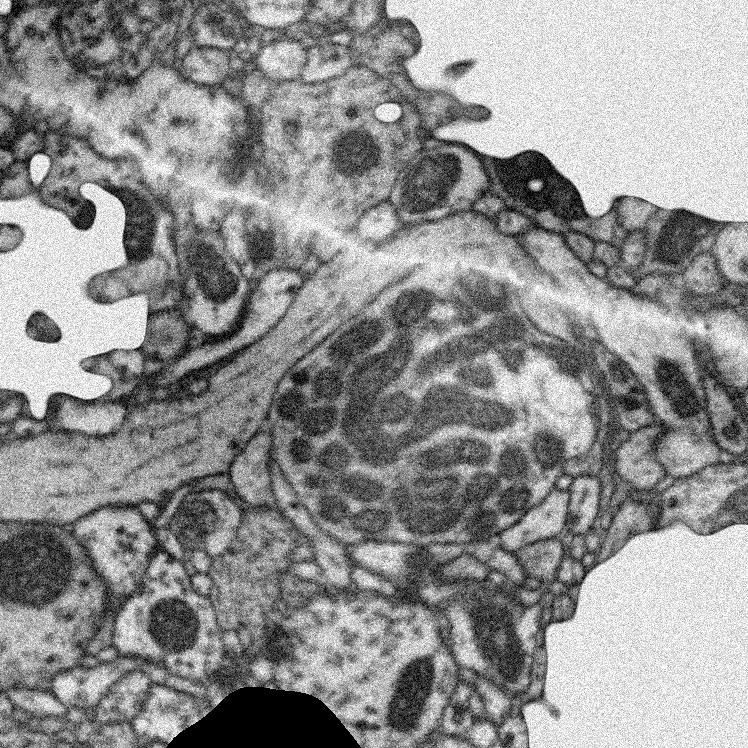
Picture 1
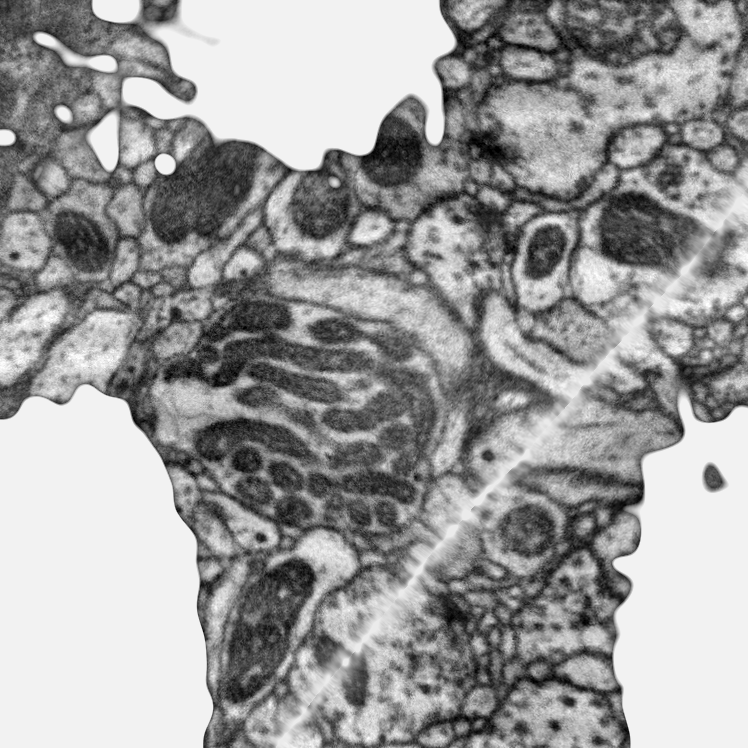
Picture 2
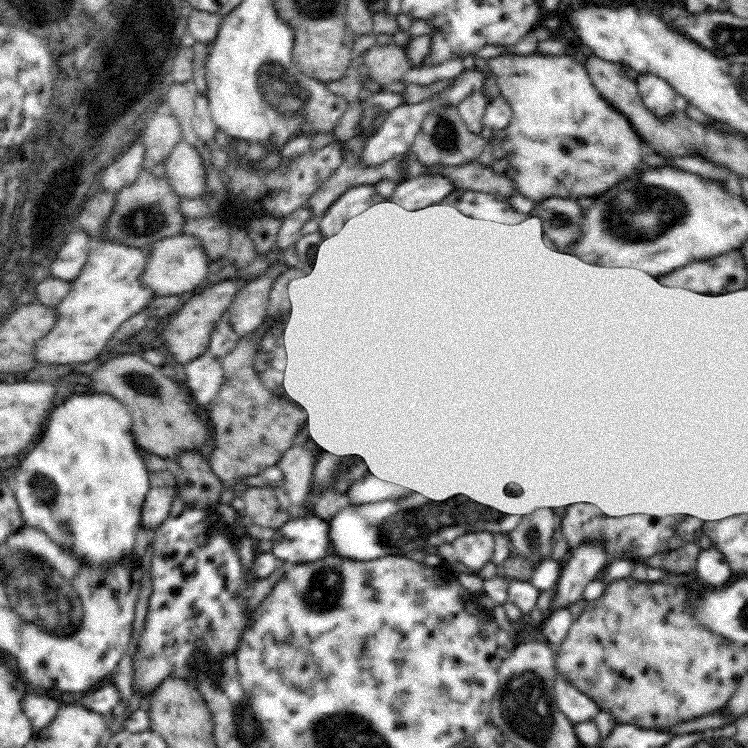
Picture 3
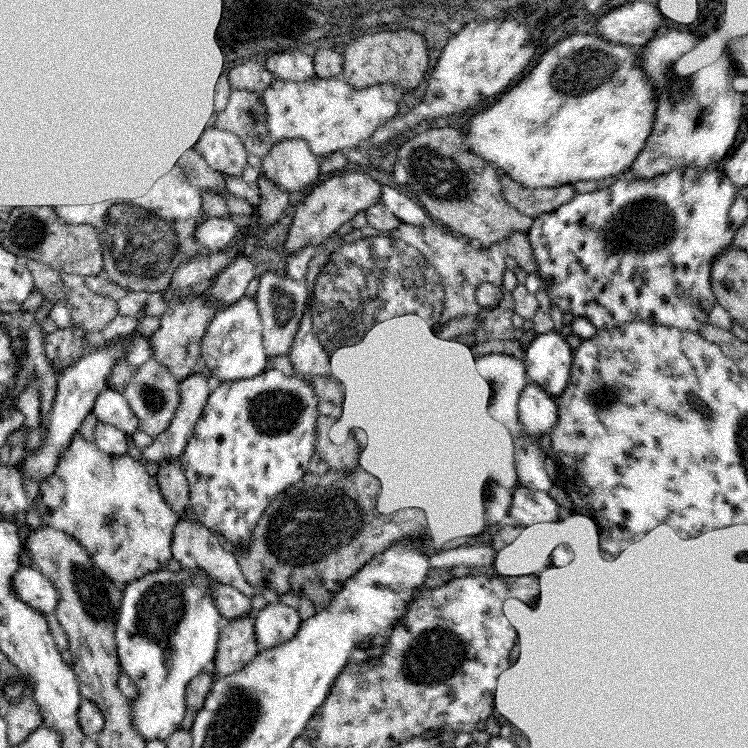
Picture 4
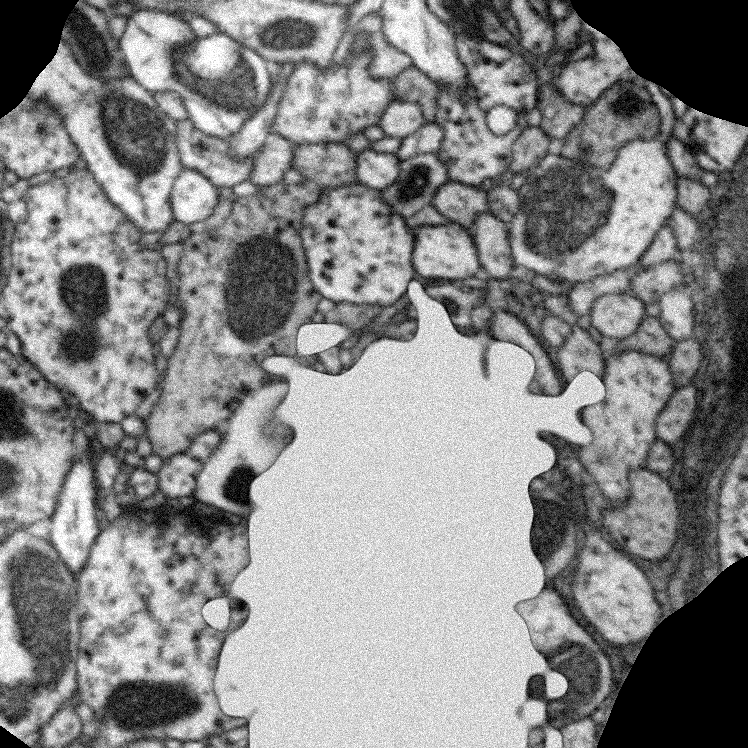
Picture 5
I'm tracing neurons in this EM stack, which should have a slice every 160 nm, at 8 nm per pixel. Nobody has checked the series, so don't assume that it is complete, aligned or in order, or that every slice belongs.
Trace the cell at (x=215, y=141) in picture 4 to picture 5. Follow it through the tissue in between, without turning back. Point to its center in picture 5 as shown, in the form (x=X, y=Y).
(x=612, y=315)

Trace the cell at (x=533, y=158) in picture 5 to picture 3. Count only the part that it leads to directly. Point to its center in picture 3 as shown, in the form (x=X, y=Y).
(x=389, y=65)

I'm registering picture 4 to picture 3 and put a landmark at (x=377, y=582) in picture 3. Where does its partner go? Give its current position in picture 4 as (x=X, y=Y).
(x=585, y=436)

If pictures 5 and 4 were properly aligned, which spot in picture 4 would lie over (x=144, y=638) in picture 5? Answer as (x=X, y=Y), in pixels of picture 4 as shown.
(x=723, y=494)

